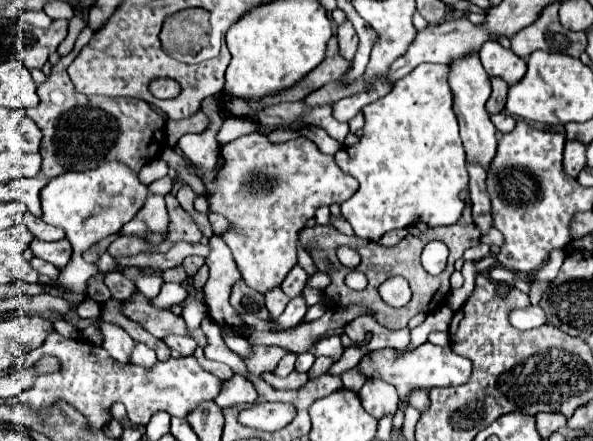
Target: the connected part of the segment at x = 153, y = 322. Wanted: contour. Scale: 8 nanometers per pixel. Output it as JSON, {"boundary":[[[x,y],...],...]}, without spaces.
{"boundary":[[[133,292],[131,298],[127,298],[121,304],[121,312],[125,316],[129,316],[131,320],[139,322],[147,332],[151,332],[155,338],[165,338],[169,334],[179,334],[179,336],[193,336],[195,342],[205,348],[207,346],[207,336],[203,334],[201,328],[187,332],[185,320],[181,316],[175,316],[167,310],[161,310],[157,306],[153,306],[141,292]]]}

